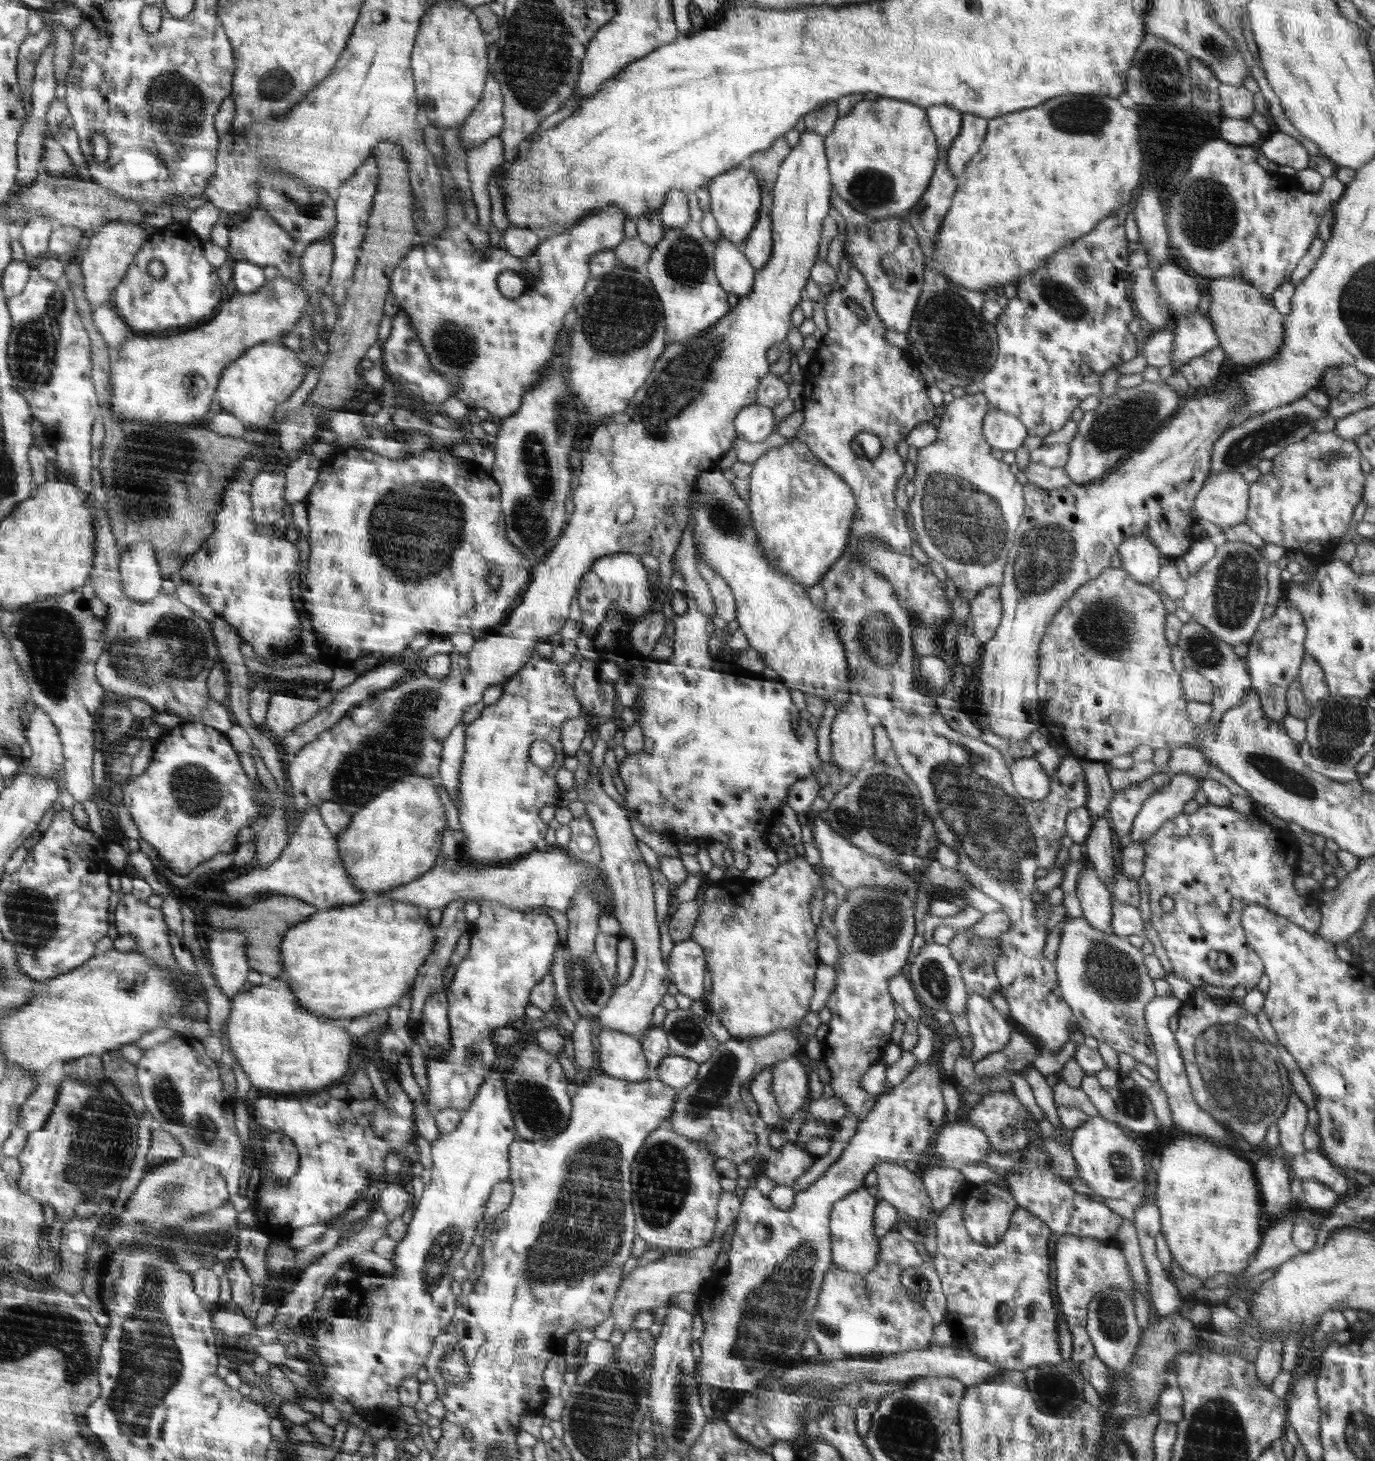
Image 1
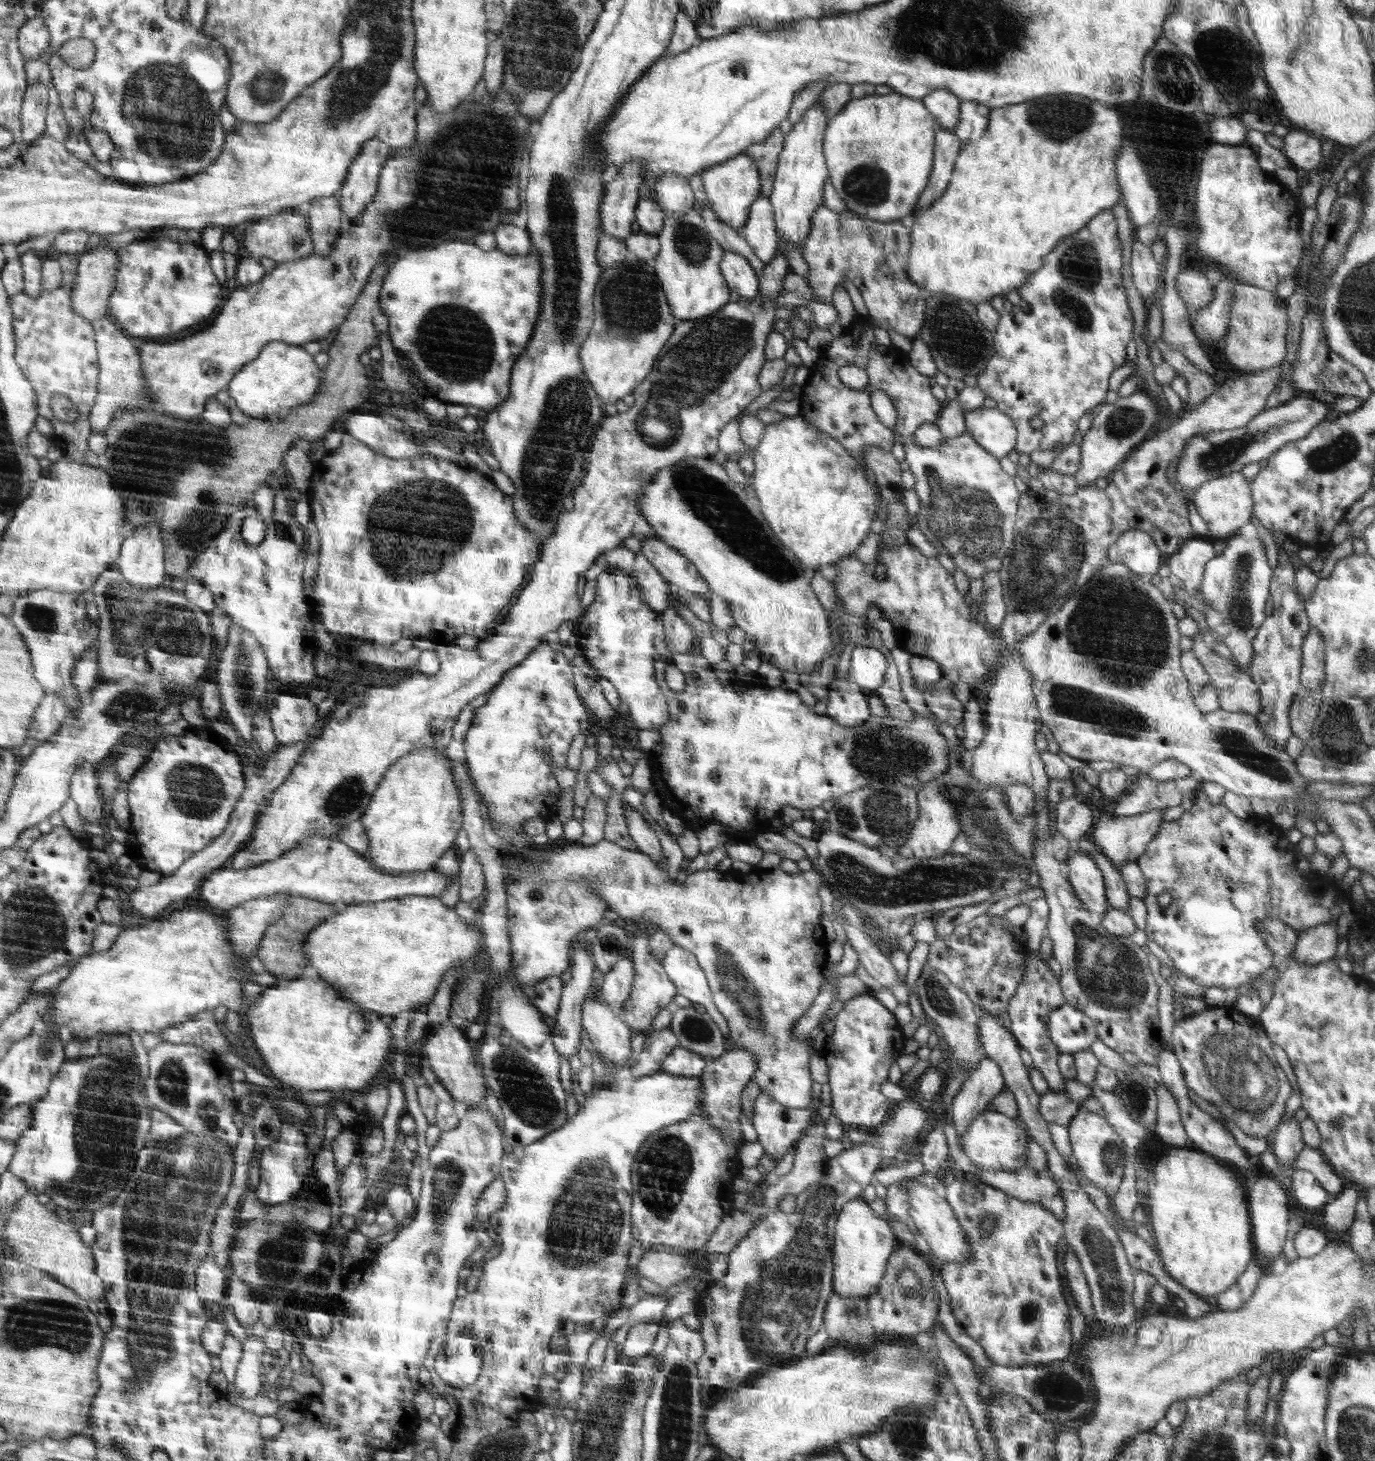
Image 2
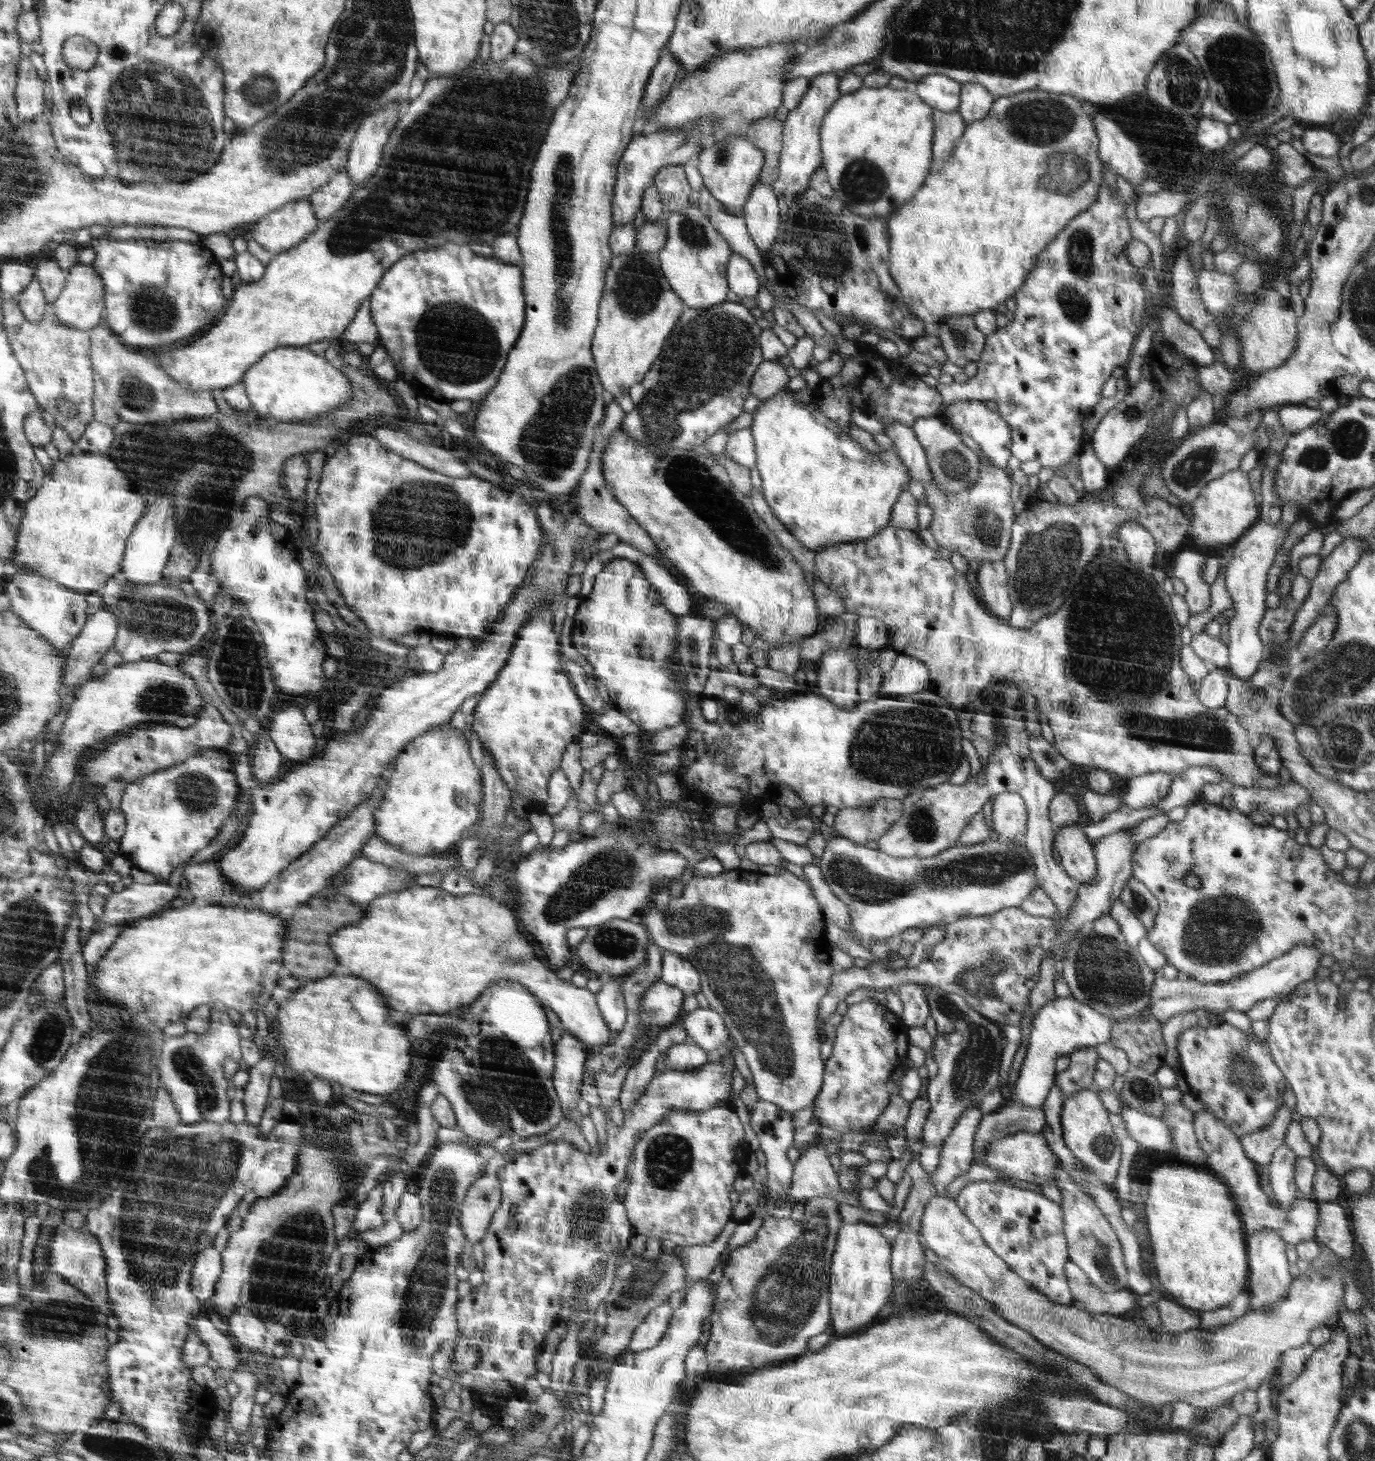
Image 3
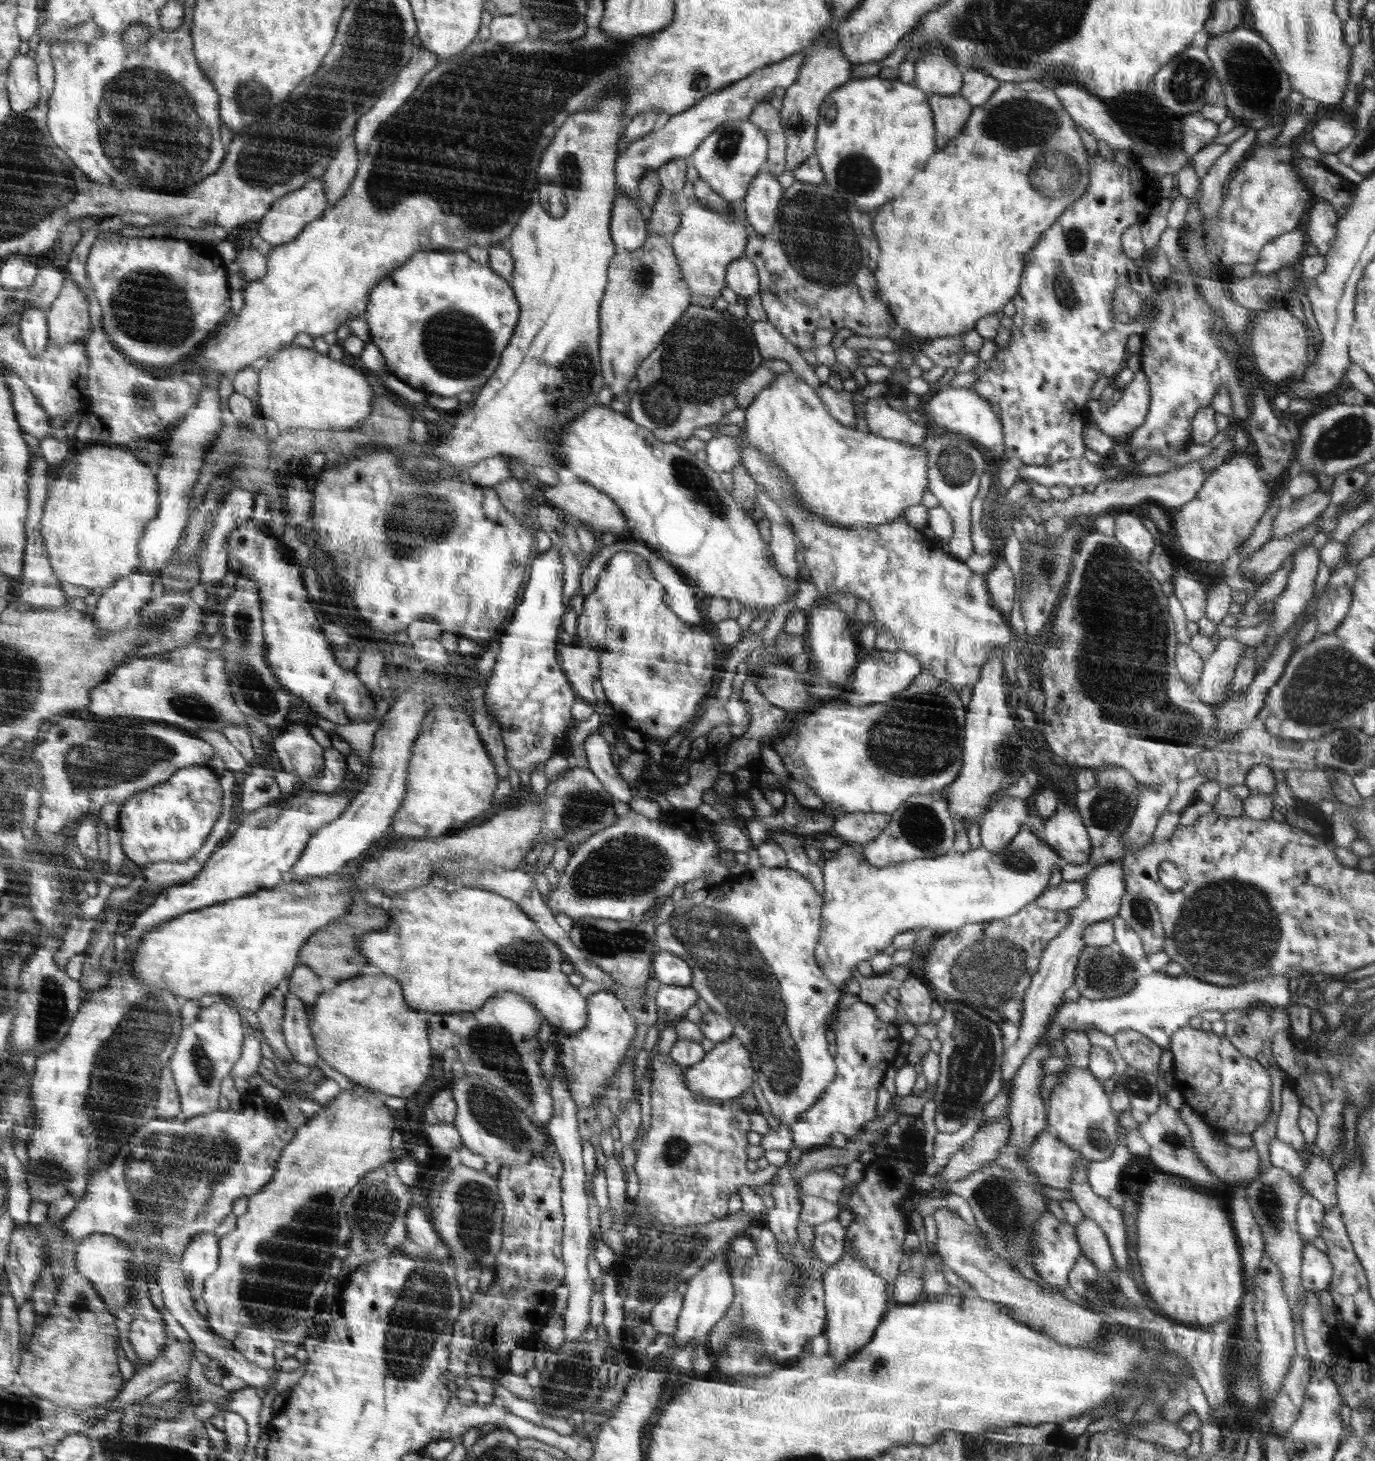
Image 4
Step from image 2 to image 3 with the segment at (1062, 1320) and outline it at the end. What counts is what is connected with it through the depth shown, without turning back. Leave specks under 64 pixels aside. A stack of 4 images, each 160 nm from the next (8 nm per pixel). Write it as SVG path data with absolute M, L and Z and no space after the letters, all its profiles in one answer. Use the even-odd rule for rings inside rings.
M986 1180L968 1183L955 1203L976 1225L983 1240L1016 1276L1040 1291L1054 1304L1070 1306L1071 1290L1064 1270L1068 1263L1067 1240L1061 1206L1032 1190Z

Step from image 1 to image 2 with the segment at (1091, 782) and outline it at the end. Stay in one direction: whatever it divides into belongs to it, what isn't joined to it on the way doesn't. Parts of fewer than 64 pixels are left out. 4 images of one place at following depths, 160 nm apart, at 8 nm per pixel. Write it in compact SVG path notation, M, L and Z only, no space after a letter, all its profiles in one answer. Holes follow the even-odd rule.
M1154 809L1148 812L1144 812L1142 814L1124 818L1118 818L1116 816L1110 818L1108 814L1098 812L1098 821L1096 821L1096 824L1094 824L1093 829L1091 831L1092 839L1094 842L1096 842L1096 845L1099 846L1101 852L1105 854L1105 857L1120 872L1121 868L1125 864L1128 864L1129 861L1132 860L1136 861L1137 858L1140 858L1140 856L1145 853L1148 844L1154 839L1154 836L1156 836L1156 834L1159 832L1160 826L1162 826L1164 822L1162 814L1164 810L1166 809Z

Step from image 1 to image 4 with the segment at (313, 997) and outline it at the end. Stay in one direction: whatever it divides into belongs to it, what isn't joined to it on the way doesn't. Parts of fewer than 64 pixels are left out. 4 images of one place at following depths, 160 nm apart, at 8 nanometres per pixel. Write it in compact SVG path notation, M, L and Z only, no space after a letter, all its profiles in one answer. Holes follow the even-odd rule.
M423 883L418 888L408 890L404 893L398 893L389 899L385 899L385 901L386 904L384 907L386 907L387 912L390 912L391 920L389 920L386 928L361 936L359 949L363 953L369 971L393 976L399 980L399 983L403 987L403 995L413 1009L425 1015L432 1013L461 1013L462 1011L472 1012L482 1007L488 999L502 992L515 992L516 994L526 996L532 1001L535 1007L542 1013L545 1020L553 1027L558 1028L558 1030L564 1029L568 1034L578 1034L578 1032L586 1030L588 1024L588 1000L579 992L578 988L568 986L566 974L561 971L562 954L560 954L560 950L556 948L554 941L539 929L539 925L527 913L520 909L520 906L515 901L509 900L504 896L499 896L498 893L492 893L478 888L469 888L469 886L466 886L466 888L458 887L454 892L448 894L446 892L446 886L442 886L441 883Z

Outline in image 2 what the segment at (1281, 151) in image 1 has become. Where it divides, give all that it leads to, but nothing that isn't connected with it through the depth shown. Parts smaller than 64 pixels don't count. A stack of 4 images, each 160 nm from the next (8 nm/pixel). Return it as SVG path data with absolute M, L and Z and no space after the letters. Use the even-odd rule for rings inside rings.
M1302 129L1290 131L1283 138L1284 156L1296 168L1304 171L1318 168L1323 160L1323 140Z

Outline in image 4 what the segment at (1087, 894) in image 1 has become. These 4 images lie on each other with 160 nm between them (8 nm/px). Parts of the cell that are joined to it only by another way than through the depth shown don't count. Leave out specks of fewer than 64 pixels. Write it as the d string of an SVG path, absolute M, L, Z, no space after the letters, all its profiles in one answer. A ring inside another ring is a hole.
M1064 804L1058 806L1055 813L1046 819L1043 840L1066 864L1088 862L1092 841L1077 808Z

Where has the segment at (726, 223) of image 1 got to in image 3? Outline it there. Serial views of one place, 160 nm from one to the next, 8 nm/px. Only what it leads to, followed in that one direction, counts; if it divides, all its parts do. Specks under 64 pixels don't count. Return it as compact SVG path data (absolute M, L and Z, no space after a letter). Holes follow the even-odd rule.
M738 134L704 147L698 158L700 162L697 168L703 176L703 186L725 206L728 213L743 216L751 192L760 182L761 168L765 161L763 152L748 137Z

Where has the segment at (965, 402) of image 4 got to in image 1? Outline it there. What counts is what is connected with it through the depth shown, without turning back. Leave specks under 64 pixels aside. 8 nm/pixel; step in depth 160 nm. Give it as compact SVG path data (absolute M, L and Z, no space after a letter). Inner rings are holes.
M992 410L983 424L983 435L992 448L1005 452L1015 451L1028 438L1028 429L1008 412Z

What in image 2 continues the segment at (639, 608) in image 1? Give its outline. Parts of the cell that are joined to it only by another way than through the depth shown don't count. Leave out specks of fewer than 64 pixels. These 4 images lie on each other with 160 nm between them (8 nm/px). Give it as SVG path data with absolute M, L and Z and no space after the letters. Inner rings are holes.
M622 546L616 547L614 550L601 555L592 567L588 567L588 570L584 575L584 578L586 578L584 594L582 594L582 598L580 599L582 612L590 607L596 598L595 592L599 576L608 571L622 571L636 580L636 584L639 584L643 591L643 600L648 603L648 606L651 609L655 609L656 612L662 613L662 610L666 610L666 608L670 606L670 598L672 598L672 594L670 594L668 584L666 584L666 580L662 578L662 574L658 574L659 569L652 565L650 561L646 560L641 553L633 552Z

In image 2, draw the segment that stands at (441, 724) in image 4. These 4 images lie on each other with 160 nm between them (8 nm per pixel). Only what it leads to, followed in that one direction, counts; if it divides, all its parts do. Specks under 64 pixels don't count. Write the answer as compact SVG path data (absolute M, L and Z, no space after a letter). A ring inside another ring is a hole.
M420 749L401 758L398 763L383 776L371 800L370 806L361 817L364 832L368 836L370 850L362 854L373 866L384 872L400 874L405 872L430 871L440 860L440 856L452 848L456 832L463 826L463 804L459 788L452 772L451 754L440 756L434 749Z

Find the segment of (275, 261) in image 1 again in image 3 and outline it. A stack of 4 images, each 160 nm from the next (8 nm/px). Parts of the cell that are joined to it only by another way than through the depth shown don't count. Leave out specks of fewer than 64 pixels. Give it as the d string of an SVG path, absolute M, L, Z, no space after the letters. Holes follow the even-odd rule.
M293 200L255 223L253 239L266 250L277 254L292 250L314 234L319 219L311 200Z

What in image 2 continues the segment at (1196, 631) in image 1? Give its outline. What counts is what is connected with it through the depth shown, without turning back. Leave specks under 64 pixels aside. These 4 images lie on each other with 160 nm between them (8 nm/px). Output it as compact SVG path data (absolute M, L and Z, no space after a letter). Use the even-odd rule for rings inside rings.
M1201 632L1196 633L1193 638L1192 651L1200 664L1206 669L1211 684L1215 686L1219 703L1222 709L1232 712L1247 712L1252 716L1258 716L1261 709L1261 694L1258 685L1251 679L1246 670L1240 669L1232 659L1222 658L1219 654L1212 652L1209 637Z

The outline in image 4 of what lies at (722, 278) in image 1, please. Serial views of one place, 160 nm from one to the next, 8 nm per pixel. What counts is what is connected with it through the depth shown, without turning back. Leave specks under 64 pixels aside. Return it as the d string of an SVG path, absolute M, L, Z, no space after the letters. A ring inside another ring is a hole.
M746 254L730 264L726 278L728 288L736 295L747 297L760 292L758 269Z

